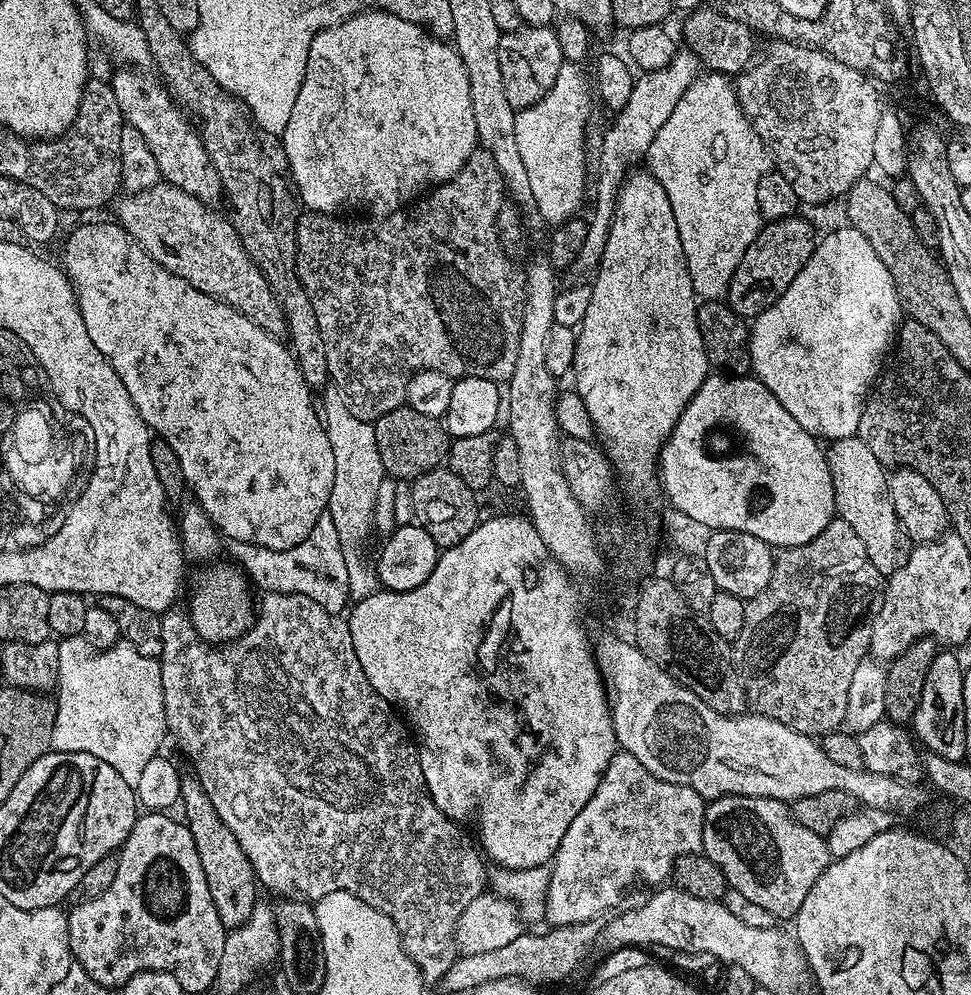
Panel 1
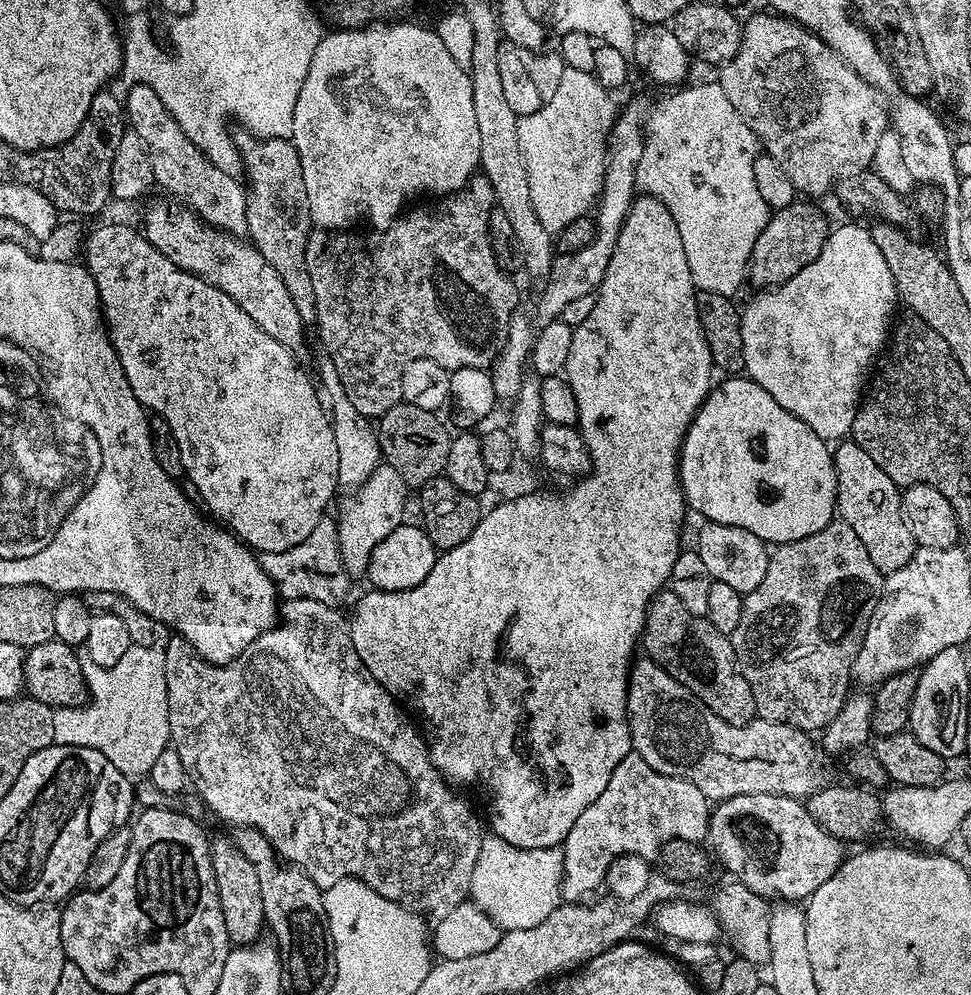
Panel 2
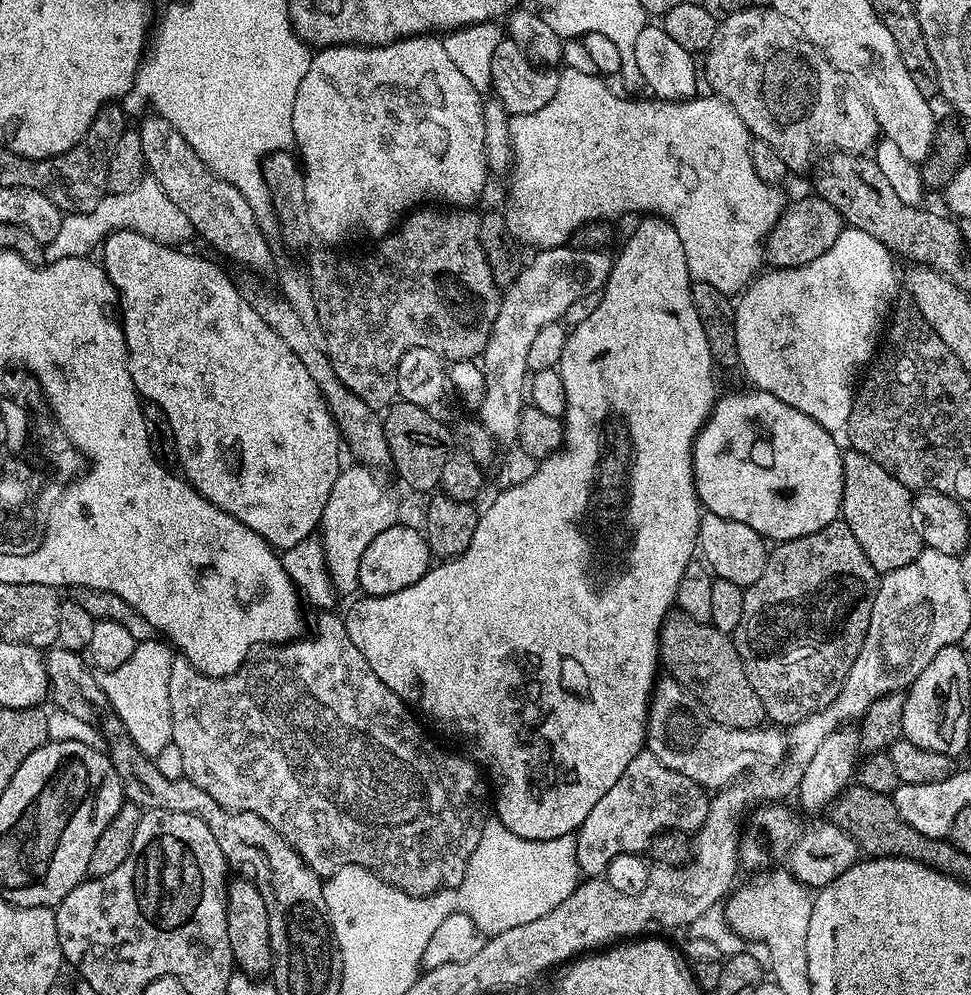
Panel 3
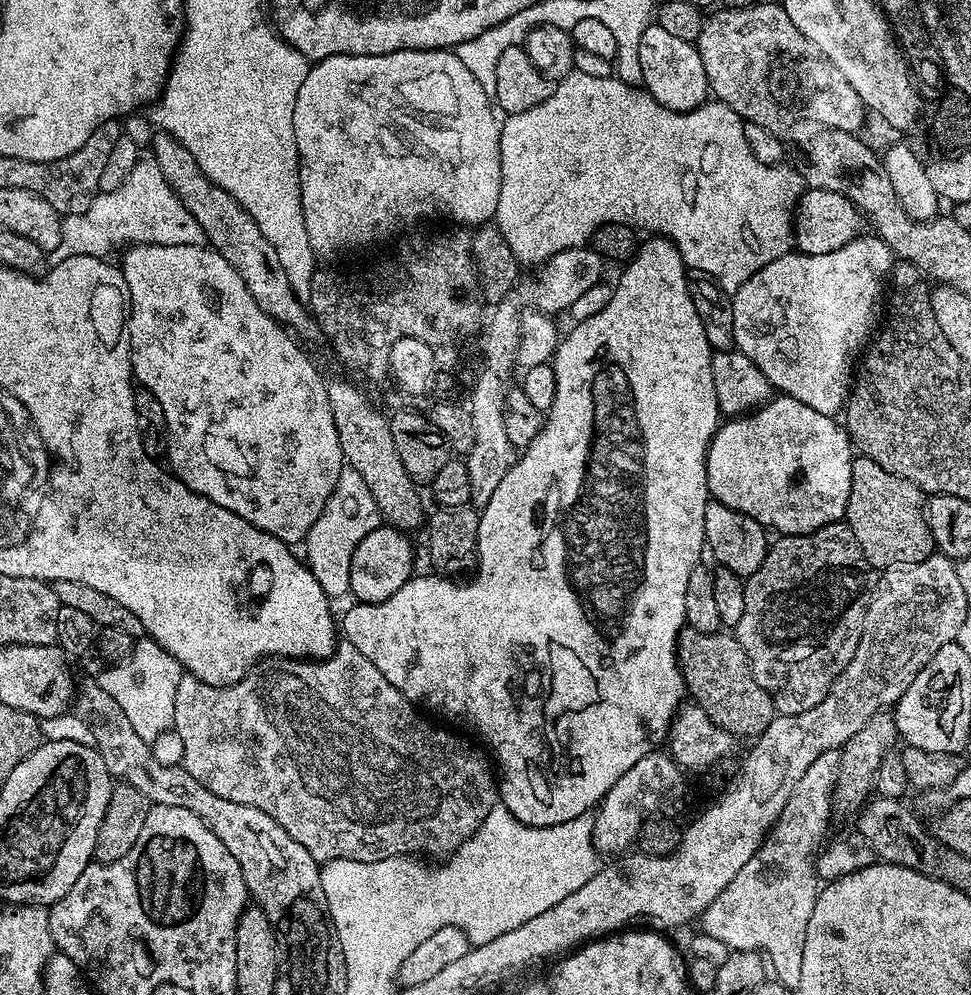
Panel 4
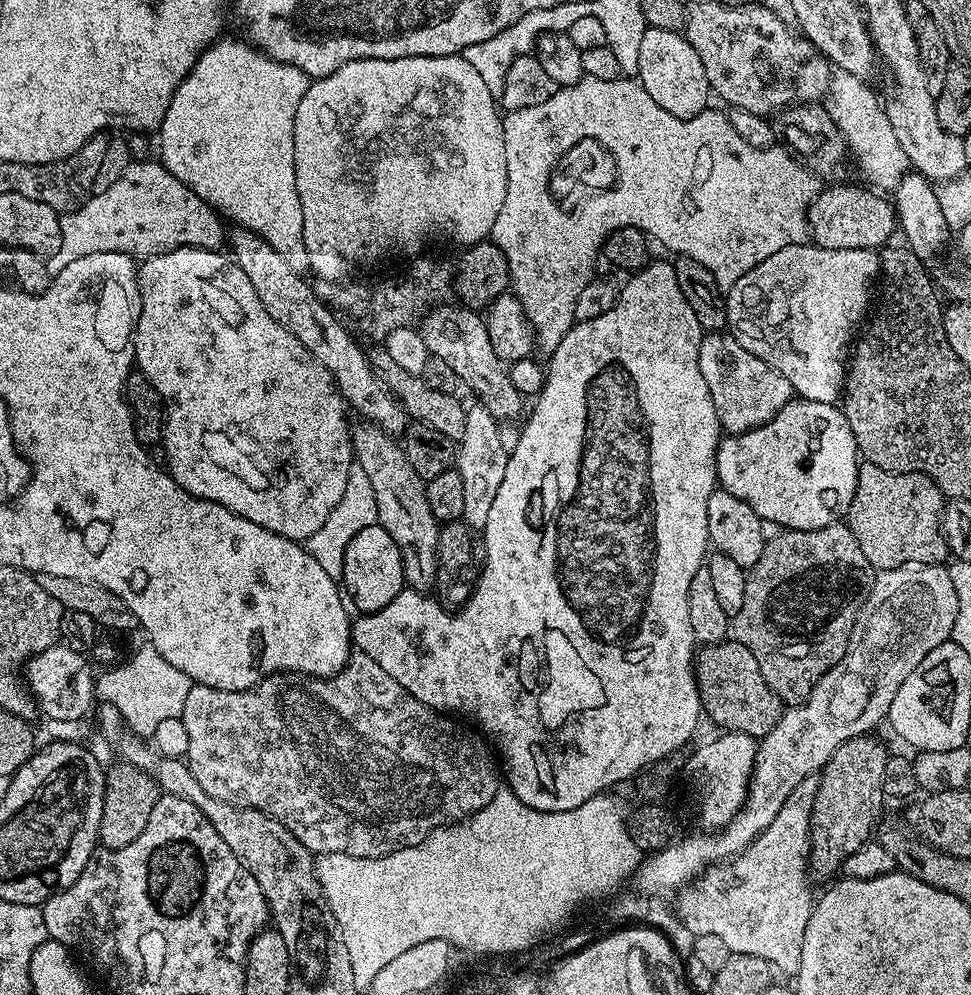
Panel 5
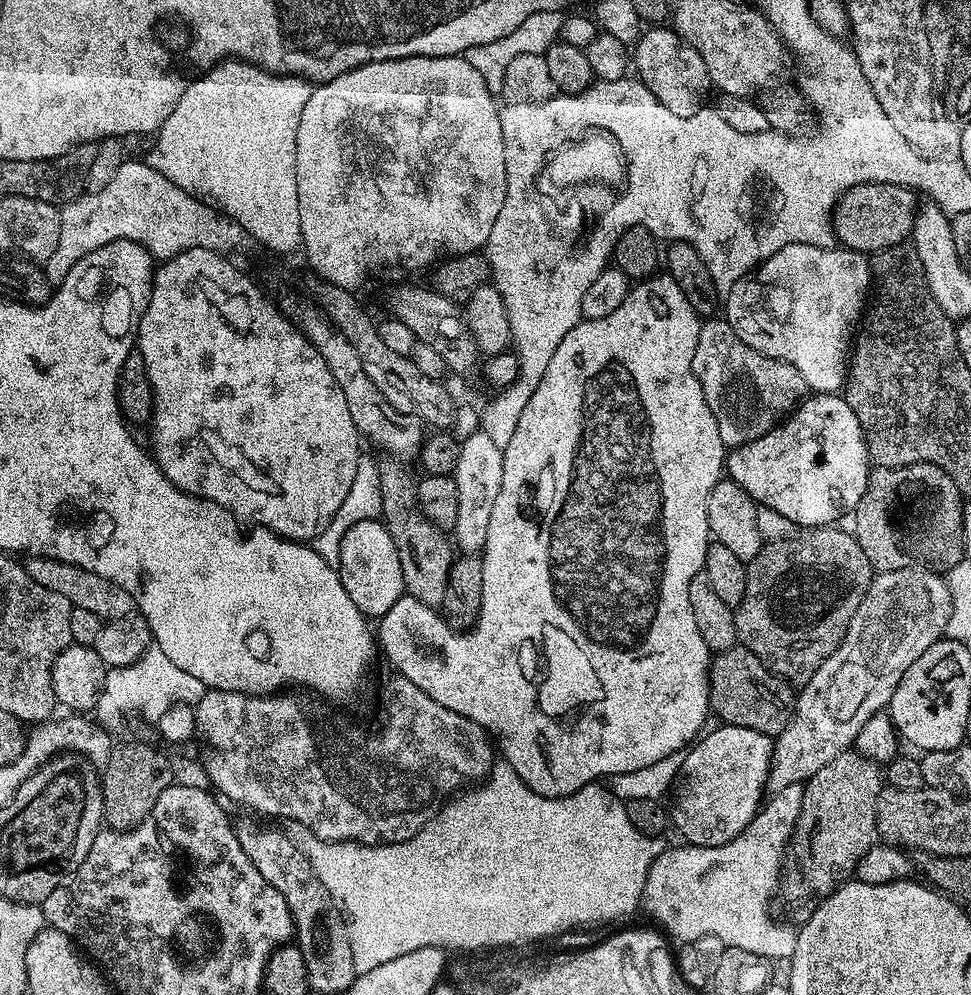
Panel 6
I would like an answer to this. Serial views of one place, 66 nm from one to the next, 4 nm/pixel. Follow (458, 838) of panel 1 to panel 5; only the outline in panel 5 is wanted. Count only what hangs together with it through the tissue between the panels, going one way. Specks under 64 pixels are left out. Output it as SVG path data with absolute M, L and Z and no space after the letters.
M353 651L348 664L333 676L304 676L300 672L278 672L268 676L252 688L241 692L223 692L207 688L201 684L193 684L190 694L186 694L186 704L178 718L179 723L190 737L190 746L186 763L190 774L216 800L232 804L236 808L257 808L260 812L273 816L302 846L306 846L314 854L346 854L358 858L378 858L403 848L422 842L436 828L446 824L454 824L473 816L482 806L486 806L498 794L502 787L502 776L489 741L479 731L471 727L463 728L451 715L436 711L414 698L374 658L364 652Z

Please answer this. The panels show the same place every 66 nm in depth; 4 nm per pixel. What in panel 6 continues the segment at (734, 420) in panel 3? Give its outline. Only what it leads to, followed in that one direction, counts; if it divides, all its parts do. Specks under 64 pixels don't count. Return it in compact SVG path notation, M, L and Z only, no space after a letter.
M840 394L809 395L796 405L787 419L762 434L762 438L743 444L741 448L733 448L726 456L727 475L742 486L742 490L746 490L746 494L750 494L759 507L790 518L792 525L804 530L835 525L839 516L847 517L855 510L866 490L869 471L864 431L854 410Z

